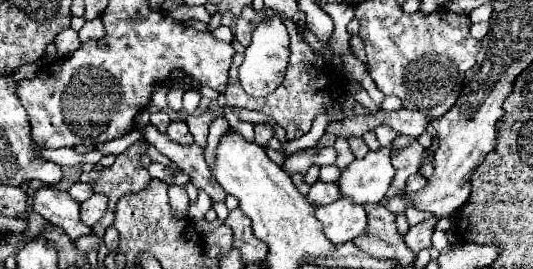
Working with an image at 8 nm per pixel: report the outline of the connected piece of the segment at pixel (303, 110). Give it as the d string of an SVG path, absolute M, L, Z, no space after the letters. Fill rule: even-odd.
M285 18L285 24L287 24L287 30L291 34L291 60L289 60L285 84L281 84L279 90L275 90L273 94L269 94L265 98L251 98L251 96L247 96L245 90L241 88L239 76L237 76L237 70L241 66L243 56L241 54L235 54L233 68L231 68L231 80L227 84L225 98L227 98L227 104L229 106L245 106L245 108L253 108L253 110L257 110L261 114L271 116L279 126L285 128L287 140L295 140L295 138L301 138L305 132L309 132L315 116L323 114L325 108L329 104L333 104L345 92L347 80L345 80L345 76L341 72L333 70L333 66L327 64L323 60L323 56L319 52L315 52L303 40L303 36L297 32L297 24L293 20Z

